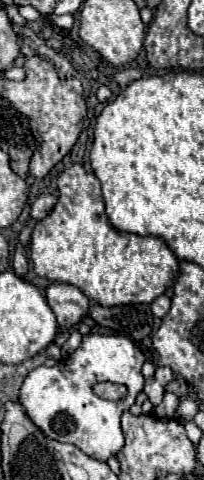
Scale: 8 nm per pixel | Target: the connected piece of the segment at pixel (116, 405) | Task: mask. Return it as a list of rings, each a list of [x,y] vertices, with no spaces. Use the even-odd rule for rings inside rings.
[[[88,334],[72,356],[56,366],[38,366],[26,376],[20,390],[20,404],[26,408],[28,418],[48,438],[74,444],[90,458],[106,462],[124,444],[120,416],[136,402],[136,394],[144,386],[144,376],[140,372],[144,362],[144,354],[130,338],[116,334]],[[98,382],[124,384],[128,392],[122,400],[102,400],[94,394]]]

